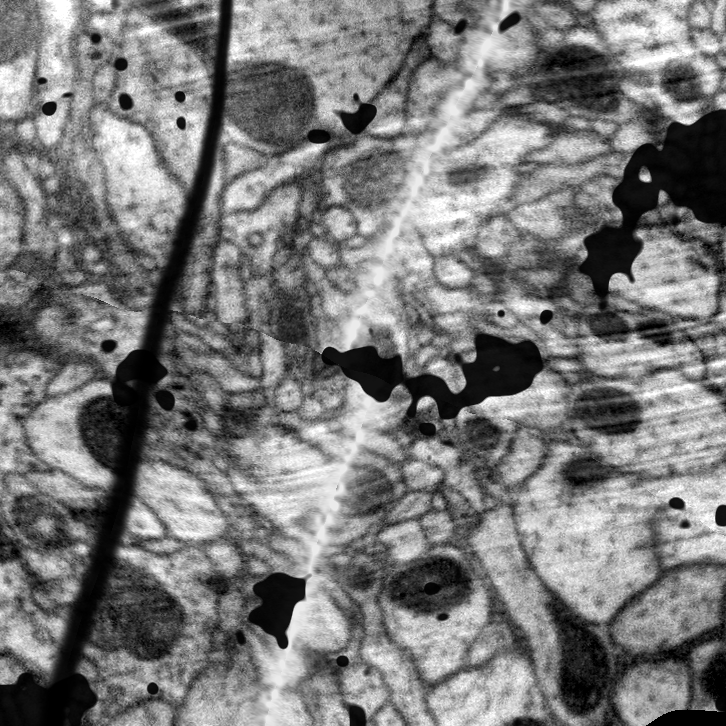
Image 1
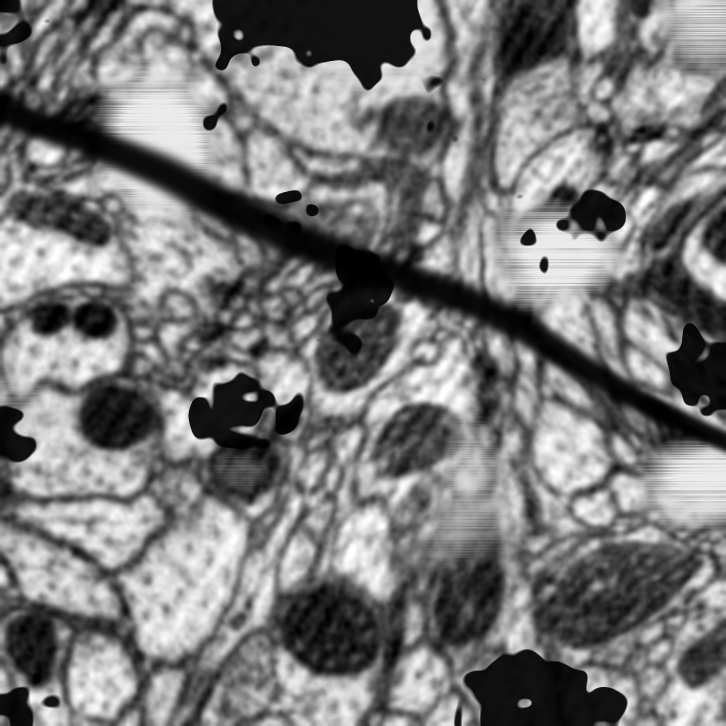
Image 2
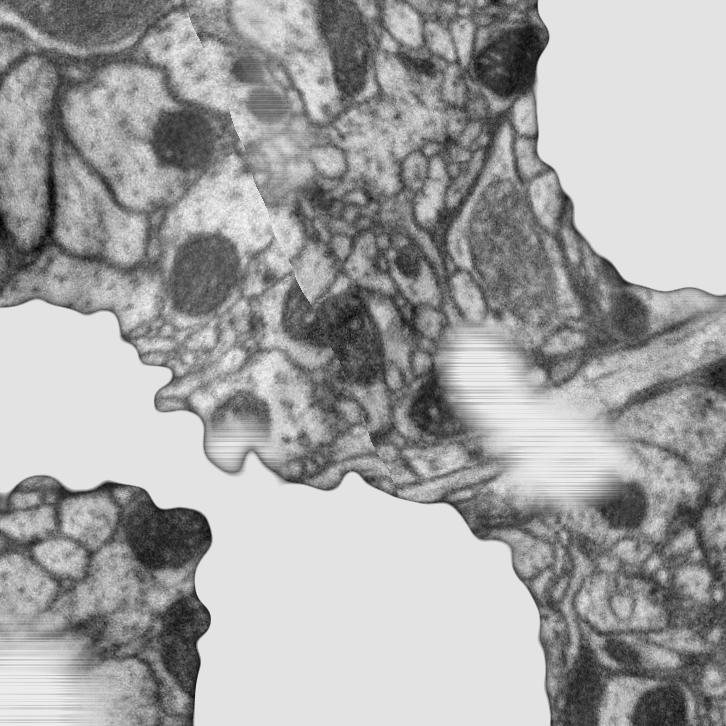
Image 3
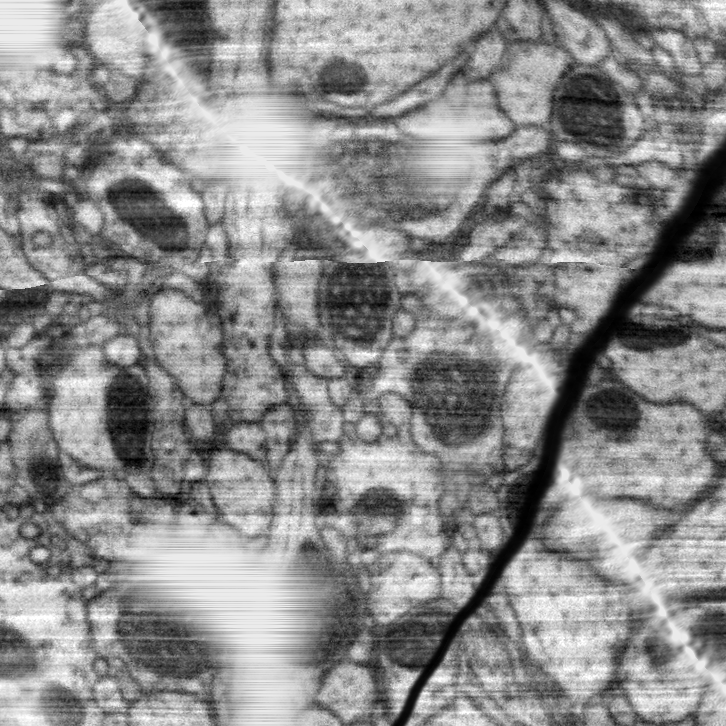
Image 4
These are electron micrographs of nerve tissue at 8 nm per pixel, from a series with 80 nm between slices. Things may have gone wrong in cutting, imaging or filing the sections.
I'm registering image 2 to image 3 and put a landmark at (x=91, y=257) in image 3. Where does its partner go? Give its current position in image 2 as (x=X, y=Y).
(x=146, y=556)

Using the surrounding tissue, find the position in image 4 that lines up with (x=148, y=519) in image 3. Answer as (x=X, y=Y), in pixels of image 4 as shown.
(x=323, y=632)

